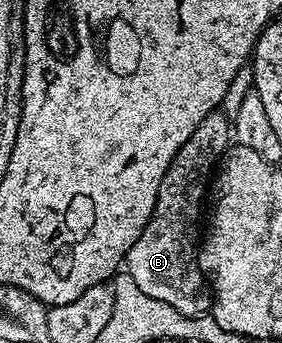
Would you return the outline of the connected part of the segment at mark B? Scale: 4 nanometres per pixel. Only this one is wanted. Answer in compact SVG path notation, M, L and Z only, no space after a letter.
M214 111L198 122L194 134L190 134L182 150L174 154L174 162L170 162L162 186L158 186L154 214L150 214L146 230L138 234L138 242L130 246L126 257L129 281L138 286L142 294L150 294L150 298L162 302L177 316L204 318L212 306L212 290L198 259L196 223L204 204L204 179L213 175L229 147L230 120L223 111Z

